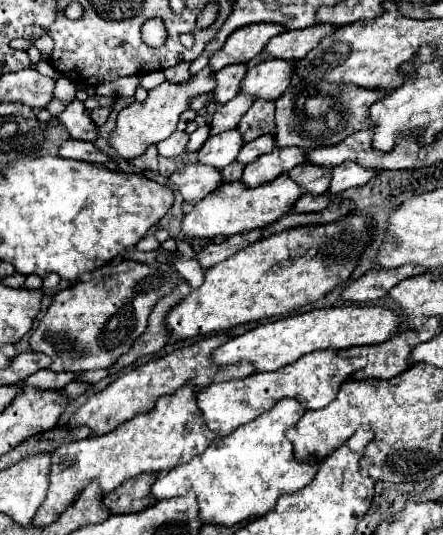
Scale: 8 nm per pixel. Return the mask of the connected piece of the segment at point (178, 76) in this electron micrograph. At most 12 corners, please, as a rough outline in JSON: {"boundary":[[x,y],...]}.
{"boundary":[[179,64],[165,70],[165,80],[185,84],[191,80],[189,64]]}

